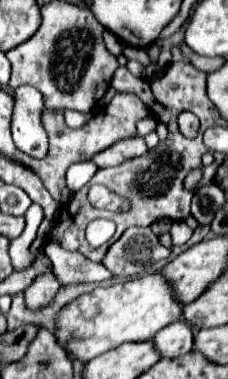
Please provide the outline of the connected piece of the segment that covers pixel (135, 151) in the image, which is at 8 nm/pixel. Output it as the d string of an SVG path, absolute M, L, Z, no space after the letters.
M136 135L135 137L118 141L107 150L95 154L95 157L91 157L91 161L93 161L99 169L105 169L105 167L121 165L123 161L133 159L133 157L139 157L147 153L147 151L148 148L144 138Z

